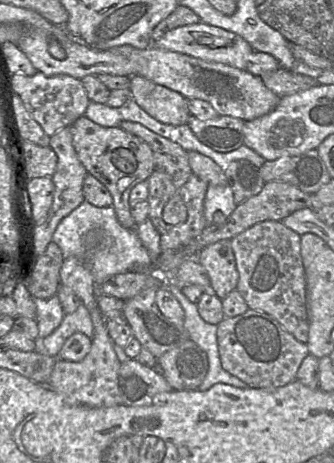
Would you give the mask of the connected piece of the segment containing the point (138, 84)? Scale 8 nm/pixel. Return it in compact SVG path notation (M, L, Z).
M142 76L130 77L129 92L144 111L162 123L180 126L192 118L186 97Z

